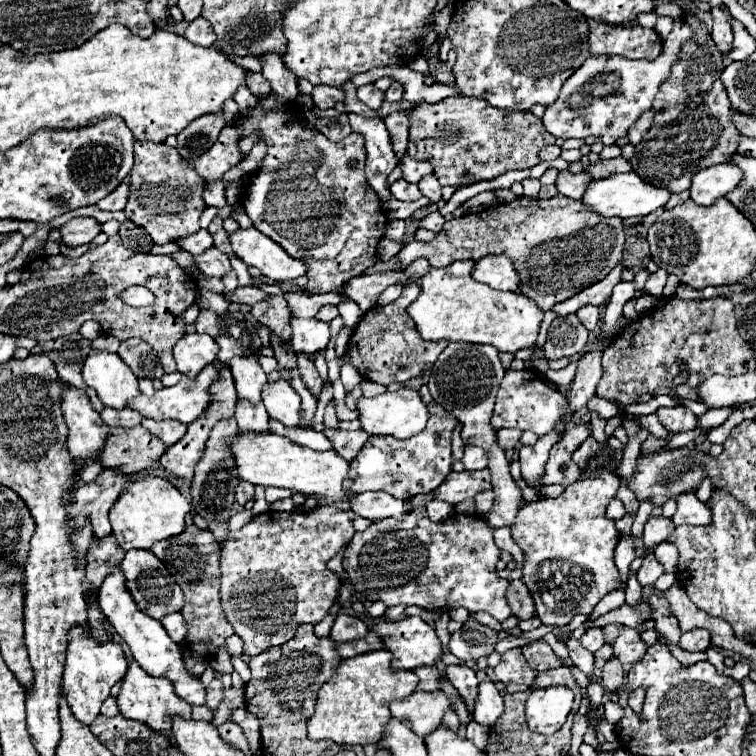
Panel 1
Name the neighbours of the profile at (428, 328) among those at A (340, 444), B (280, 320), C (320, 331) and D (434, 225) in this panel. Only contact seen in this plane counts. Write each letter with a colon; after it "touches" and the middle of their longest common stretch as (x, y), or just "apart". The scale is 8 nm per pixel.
A: apart
B: apart
C: apart
D: apart

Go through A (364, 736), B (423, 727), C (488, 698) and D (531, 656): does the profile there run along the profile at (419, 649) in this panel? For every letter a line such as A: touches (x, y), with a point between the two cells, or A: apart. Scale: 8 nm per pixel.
A: touches (391, 659)
B: apart
C: apart
D: apart

